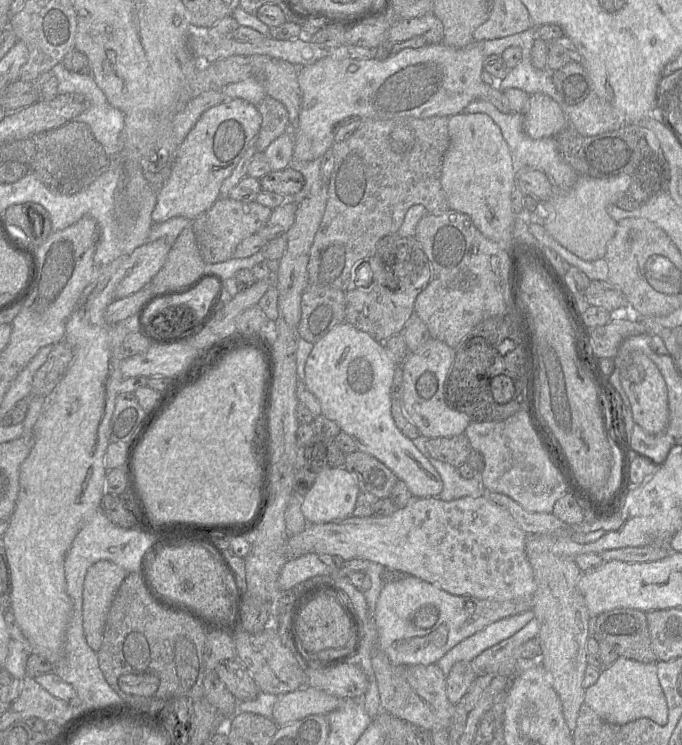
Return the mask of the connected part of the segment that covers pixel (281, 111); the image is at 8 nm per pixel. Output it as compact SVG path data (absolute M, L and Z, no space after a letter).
M266 95L257 105L262 122L256 142L256 151L264 152L272 141L290 130L285 106Z

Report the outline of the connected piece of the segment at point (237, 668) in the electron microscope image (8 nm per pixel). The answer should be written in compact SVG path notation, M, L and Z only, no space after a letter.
M238 658L221 662L215 672L238 701L253 700L261 692L245 665Z

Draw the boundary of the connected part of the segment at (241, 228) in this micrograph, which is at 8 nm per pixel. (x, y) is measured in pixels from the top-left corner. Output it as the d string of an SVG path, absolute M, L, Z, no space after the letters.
M219 197L210 209L192 222L191 226L204 262L208 265L232 259L238 244L256 234L268 221L271 213L270 208L257 201L242 202L230 197Z

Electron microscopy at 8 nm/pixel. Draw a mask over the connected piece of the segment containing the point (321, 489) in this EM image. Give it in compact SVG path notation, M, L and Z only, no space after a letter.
M345 468L322 469L303 497L301 512L308 524L342 521L352 516L360 488Z

